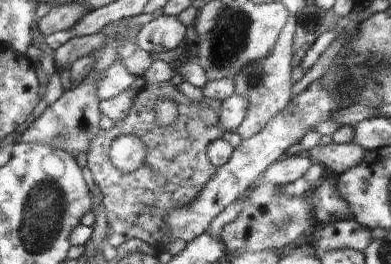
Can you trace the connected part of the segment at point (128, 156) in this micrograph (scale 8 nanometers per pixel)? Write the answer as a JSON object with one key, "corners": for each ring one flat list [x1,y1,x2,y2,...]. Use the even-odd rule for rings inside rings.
{"corners":[[121,135,113,141,109,159,119,171,133,173,145,165,147,145,135,135]]}

